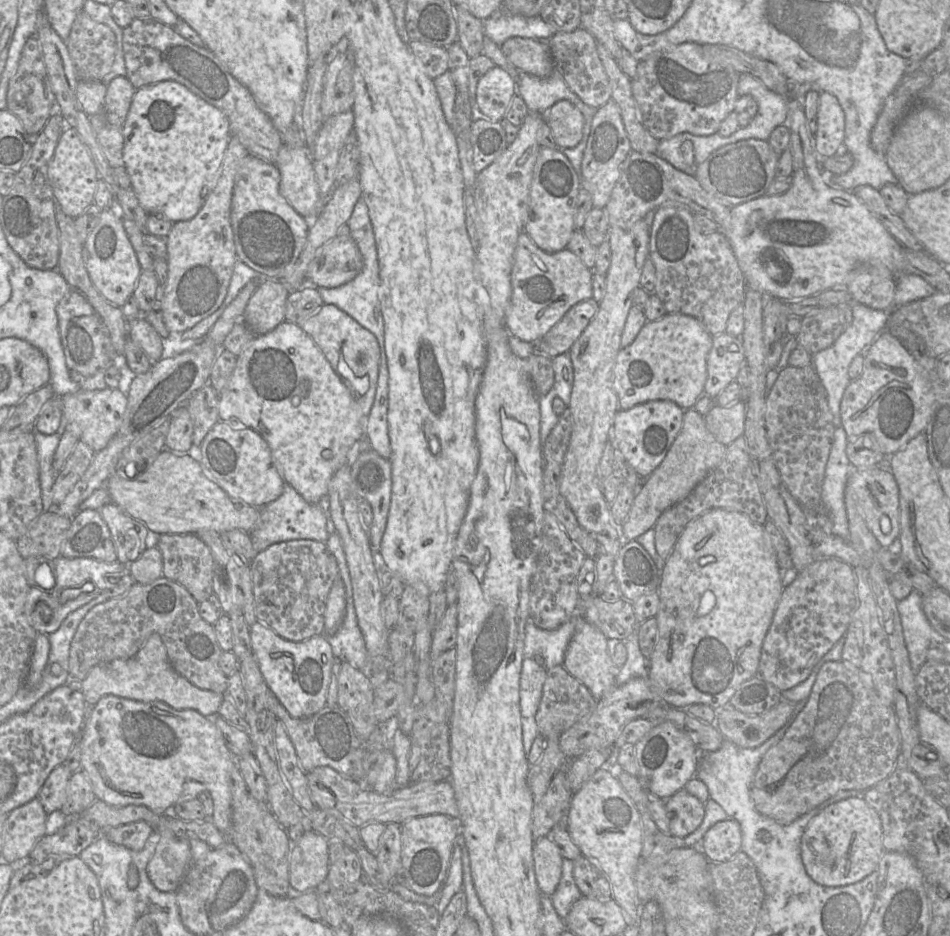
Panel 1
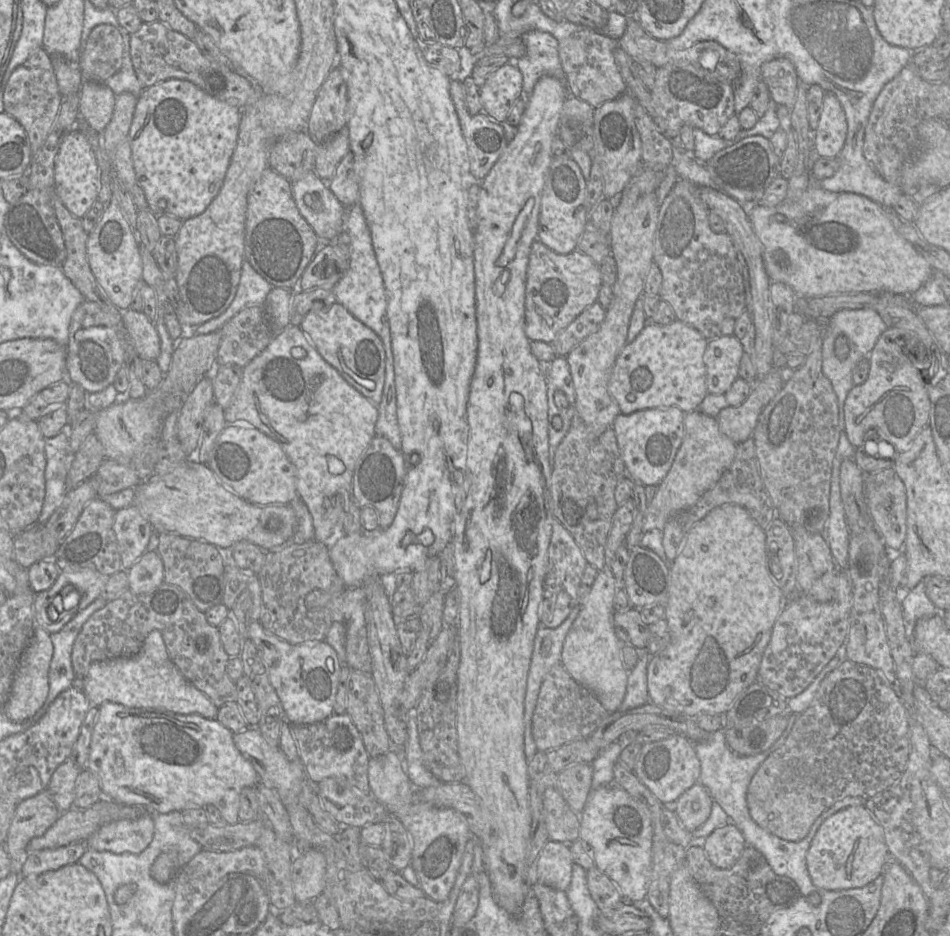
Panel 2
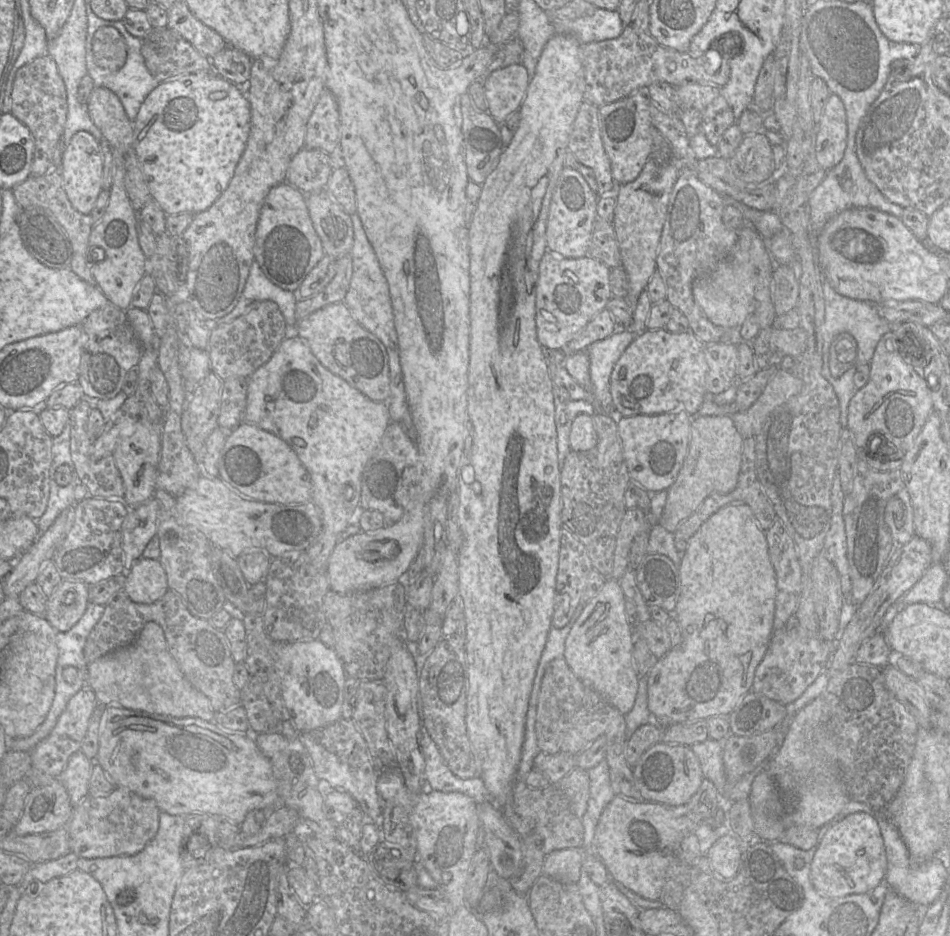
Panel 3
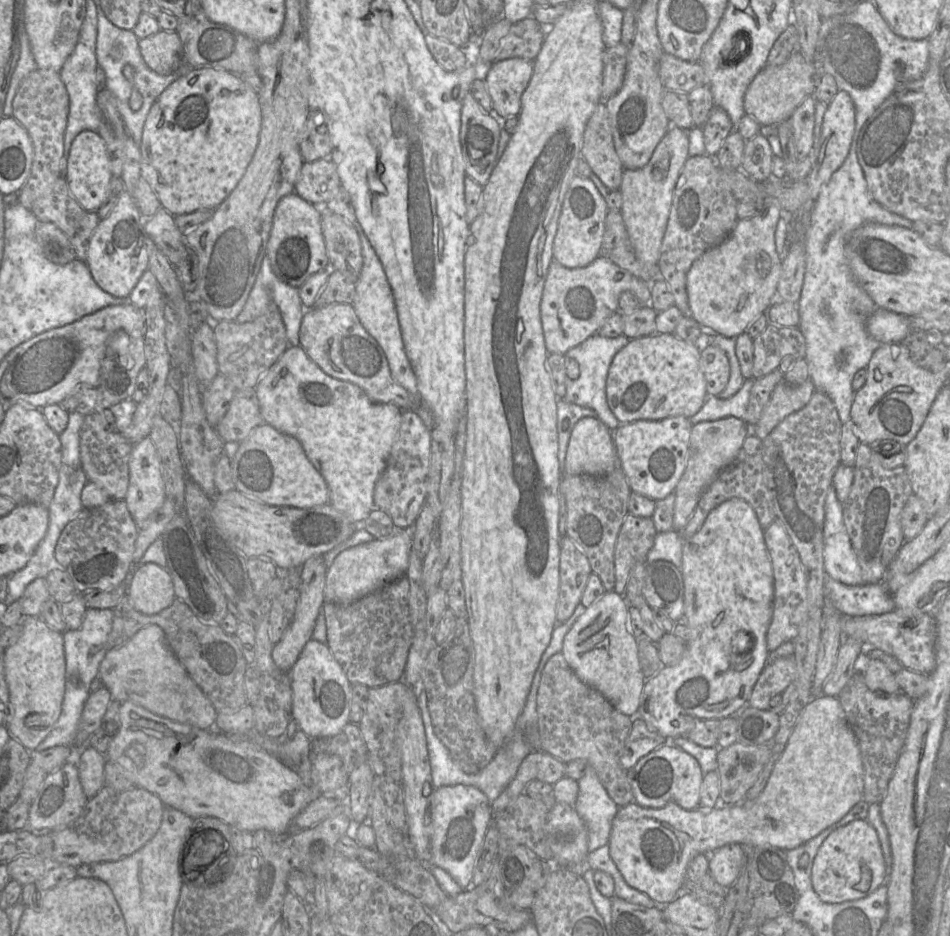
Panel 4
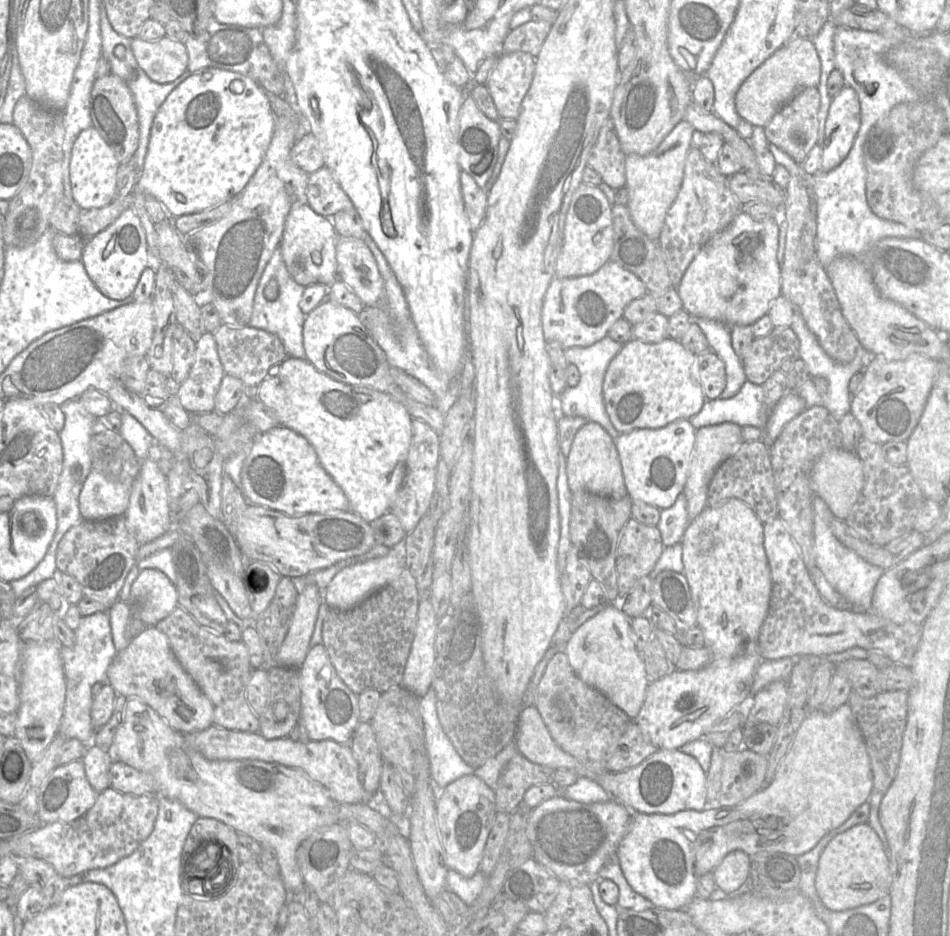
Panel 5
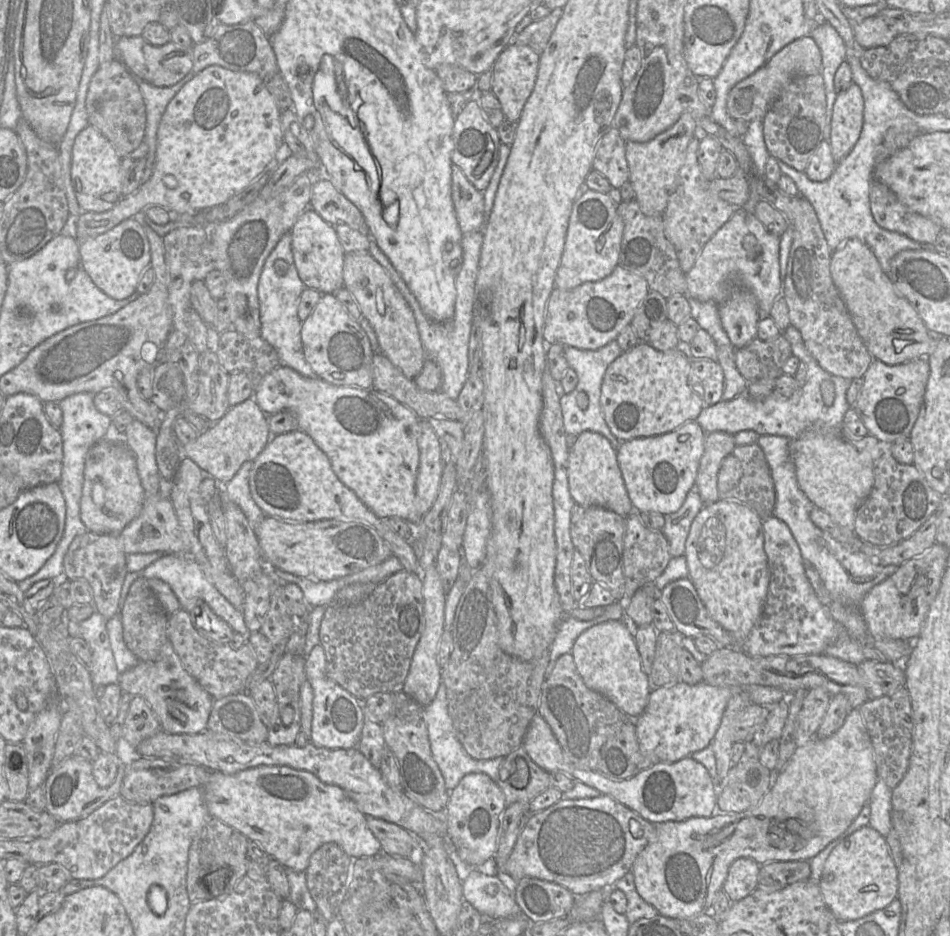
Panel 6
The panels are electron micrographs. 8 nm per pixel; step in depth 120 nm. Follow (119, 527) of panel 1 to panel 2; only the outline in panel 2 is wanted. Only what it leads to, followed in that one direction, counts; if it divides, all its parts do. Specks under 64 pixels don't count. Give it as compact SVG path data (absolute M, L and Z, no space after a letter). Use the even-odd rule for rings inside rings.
M131 505L115 511L113 530L121 556L121 570L128 571L147 550L153 528L138 508Z

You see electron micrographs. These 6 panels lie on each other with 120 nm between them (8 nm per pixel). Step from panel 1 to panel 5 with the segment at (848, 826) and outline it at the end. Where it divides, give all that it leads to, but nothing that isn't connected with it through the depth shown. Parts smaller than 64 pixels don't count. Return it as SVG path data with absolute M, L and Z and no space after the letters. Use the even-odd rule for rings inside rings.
M868 823L854 825L836 835L823 849L815 886L822 903L832 911L845 911L873 903L889 894L890 861L883 844Z

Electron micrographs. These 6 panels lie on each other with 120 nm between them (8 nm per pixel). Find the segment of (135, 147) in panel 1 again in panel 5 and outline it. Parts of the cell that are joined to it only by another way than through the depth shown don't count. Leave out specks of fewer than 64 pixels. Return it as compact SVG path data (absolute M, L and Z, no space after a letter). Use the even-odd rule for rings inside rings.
M201 69L180 83L159 107L134 191L153 196L175 217L231 200L261 164L274 126L265 90L254 80L224 69Z

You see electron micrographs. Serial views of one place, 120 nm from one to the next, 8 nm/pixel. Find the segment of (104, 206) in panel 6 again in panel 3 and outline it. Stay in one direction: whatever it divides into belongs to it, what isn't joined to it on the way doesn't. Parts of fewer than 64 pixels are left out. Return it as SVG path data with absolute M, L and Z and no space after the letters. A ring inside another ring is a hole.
M78 131L63 148L59 170L63 189L72 206L82 214L90 214L102 191L102 145L87 131Z

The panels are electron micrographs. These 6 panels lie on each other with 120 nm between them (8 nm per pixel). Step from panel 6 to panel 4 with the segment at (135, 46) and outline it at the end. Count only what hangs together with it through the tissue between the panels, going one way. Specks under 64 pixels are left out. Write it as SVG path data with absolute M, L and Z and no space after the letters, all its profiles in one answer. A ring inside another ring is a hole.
M162 31L139 40L146 65L159 75L169 75L182 64L182 45L176 31Z

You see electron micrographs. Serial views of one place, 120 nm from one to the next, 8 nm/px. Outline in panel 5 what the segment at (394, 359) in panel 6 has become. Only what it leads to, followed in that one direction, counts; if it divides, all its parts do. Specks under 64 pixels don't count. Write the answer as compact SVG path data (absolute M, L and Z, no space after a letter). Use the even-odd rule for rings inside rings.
M338 236L336 261L338 279L354 292L364 306L382 302L384 283L376 261L363 240Z

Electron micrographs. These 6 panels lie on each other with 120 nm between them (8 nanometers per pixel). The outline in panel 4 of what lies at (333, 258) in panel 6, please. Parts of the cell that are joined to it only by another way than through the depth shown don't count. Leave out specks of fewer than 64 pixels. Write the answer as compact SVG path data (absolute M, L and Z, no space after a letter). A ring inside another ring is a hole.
M294 191L280 199L273 215L266 255L274 274L295 288L300 288L312 274L331 269L321 230L324 209L319 207L305 201Z

